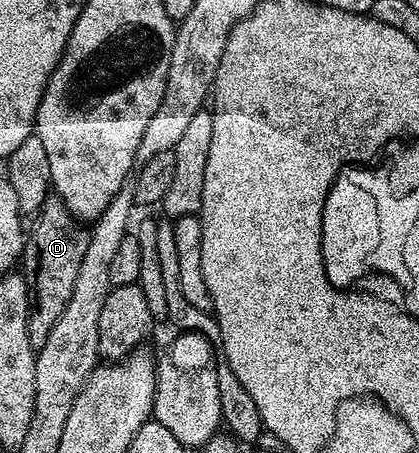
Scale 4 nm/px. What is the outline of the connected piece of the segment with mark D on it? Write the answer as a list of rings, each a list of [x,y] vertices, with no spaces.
[[[52,194],[34,217],[34,223],[26,236],[22,257],[22,275],[28,283],[28,317],[26,334],[30,334],[30,346],[39,350],[50,338],[54,322],[62,318],[70,294],[74,294],[74,278],[78,278],[78,266],[82,266],[82,254],[86,254],[89,229],[73,216],[60,197]]]

